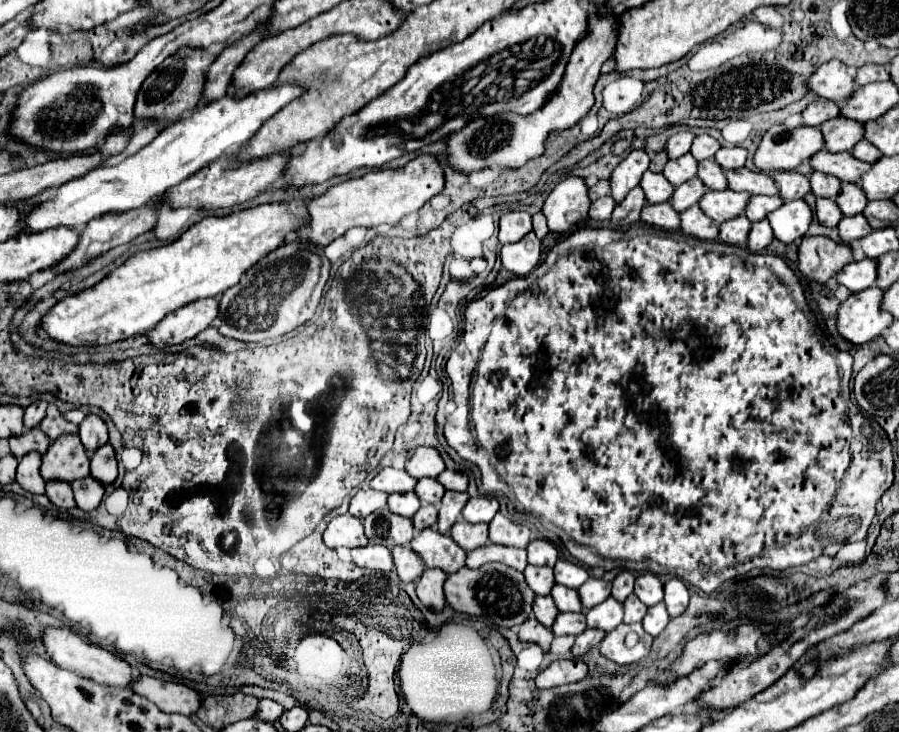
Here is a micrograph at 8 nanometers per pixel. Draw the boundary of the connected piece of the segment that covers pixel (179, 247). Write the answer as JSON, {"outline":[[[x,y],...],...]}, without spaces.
{"outline":[[[303,201],[259,205],[253,209],[235,211],[227,217],[205,217],[201,223],[195,223],[193,227],[189,227],[179,239],[171,241],[169,245],[163,245],[151,251],[137,251],[97,285],[87,287],[79,293],[67,295],[47,311],[39,327],[49,339],[57,343],[73,345],[73,347],[111,345],[115,341],[129,339],[131,335],[143,335],[147,329],[153,329],[165,315],[173,313],[175,309],[197,299],[217,297],[219,293],[223,293],[223,289],[229,289],[231,285],[239,283],[241,275],[251,265],[255,265],[267,253],[275,251],[297,229],[307,233],[307,209]]]}

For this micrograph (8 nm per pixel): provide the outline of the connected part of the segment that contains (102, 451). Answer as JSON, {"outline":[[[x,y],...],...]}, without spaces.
{"outline":[[[109,443],[99,447],[95,455],[91,455],[91,477],[103,485],[111,485],[117,479],[115,451]]]}

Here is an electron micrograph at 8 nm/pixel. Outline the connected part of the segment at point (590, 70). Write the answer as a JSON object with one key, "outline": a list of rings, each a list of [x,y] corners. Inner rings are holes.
{"outline":[[[613,17],[613,21],[595,21],[595,25],[591,25],[591,37],[585,35],[585,39],[575,45],[559,89],[547,99],[543,109],[537,109],[535,113],[525,117],[517,113],[479,117],[475,121],[469,121],[457,133],[451,133],[447,137],[447,165],[463,175],[471,175],[493,165],[519,169],[527,161],[543,155],[545,141],[551,131],[565,131],[573,127],[593,107],[593,87],[599,79],[601,65],[611,57],[611,49],[615,49],[615,21],[617,17]]]}

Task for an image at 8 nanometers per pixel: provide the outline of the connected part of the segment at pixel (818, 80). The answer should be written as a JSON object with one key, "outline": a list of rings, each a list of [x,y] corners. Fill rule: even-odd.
{"outline":[[[833,59],[833,61],[823,63],[805,81],[805,85],[817,97],[823,97],[823,99],[839,103],[839,101],[843,101],[843,97],[847,97],[847,93],[851,93],[853,77],[847,73],[847,67],[841,61]]]}

